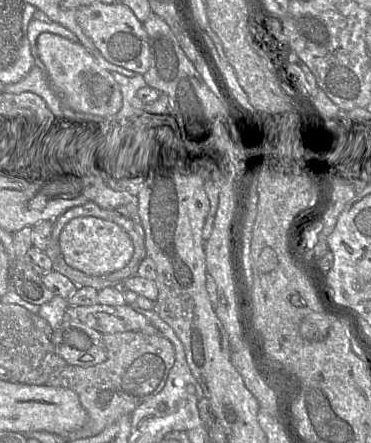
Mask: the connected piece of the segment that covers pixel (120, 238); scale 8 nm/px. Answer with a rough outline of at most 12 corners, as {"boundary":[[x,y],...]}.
{"boundary":[[91,217],[59,237],[66,263],[92,276],[125,268],[129,234]]}

